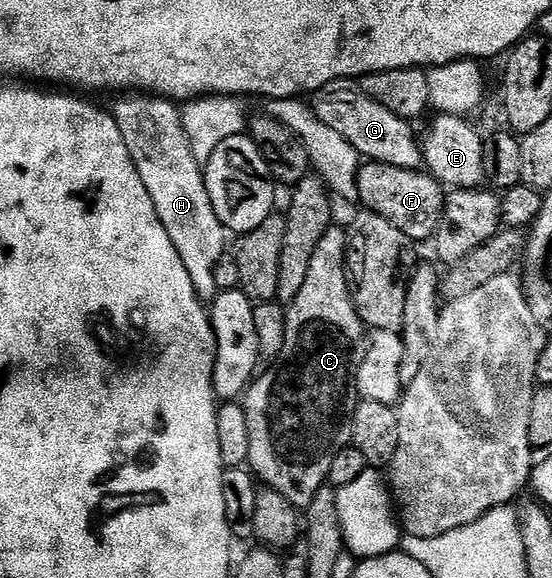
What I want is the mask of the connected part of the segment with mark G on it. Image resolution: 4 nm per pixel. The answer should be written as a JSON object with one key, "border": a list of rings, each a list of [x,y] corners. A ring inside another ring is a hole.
{"border":[[[341,80],[326,84],[311,95],[310,105],[313,112],[318,116],[318,120],[322,120],[322,124],[334,128],[334,132],[339,132],[345,140],[350,140],[350,144],[354,144],[354,148],[359,152],[361,159],[382,162],[385,166],[397,166],[407,170],[421,169],[422,146],[418,141],[418,134],[412,131],[413,127],[404,119],[394,116],[394,112],[382,108],[382,104],[378,104],[378,100],[370,100],[370,96],[366,96],[366,92],[362,92],[355,81]]]}

